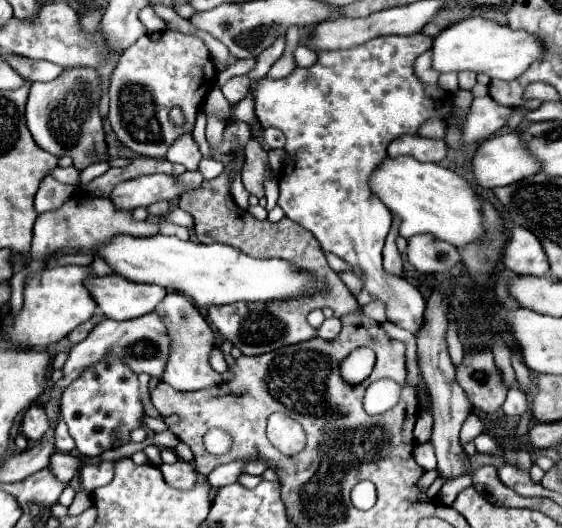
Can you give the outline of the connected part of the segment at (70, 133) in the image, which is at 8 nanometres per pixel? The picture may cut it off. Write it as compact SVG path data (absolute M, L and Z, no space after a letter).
M68 67L56 77L54 81L48 83L32 83L28 103L26 103L26 123L28 129L34 137L34 141L48 153L62 157L68 155L74 161L76 169L86 169L92 163L108 161L108 149L104 141L104 129L102 129L102 117L98 113L98 103L100 103L100 77L96 69L92 67Z

